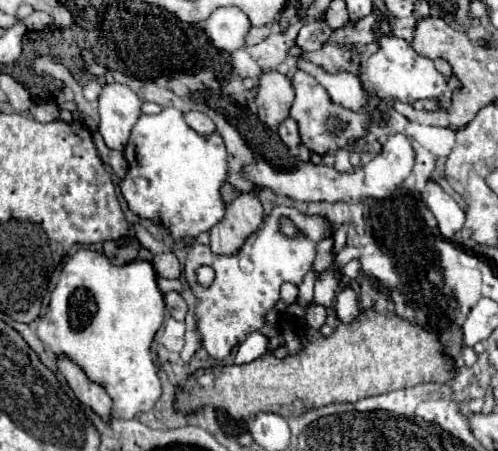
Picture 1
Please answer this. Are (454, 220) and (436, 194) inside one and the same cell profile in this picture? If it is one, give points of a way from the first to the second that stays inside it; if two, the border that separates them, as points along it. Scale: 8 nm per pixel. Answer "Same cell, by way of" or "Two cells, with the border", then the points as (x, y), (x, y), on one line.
Same cell, by way of (445, 208)

